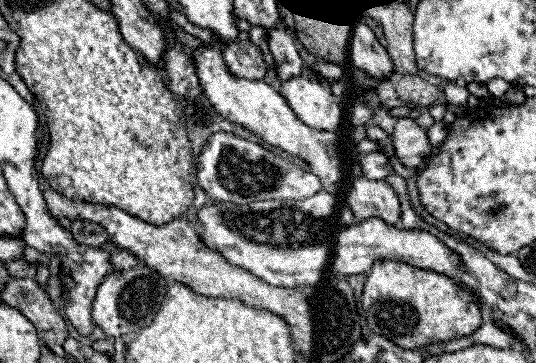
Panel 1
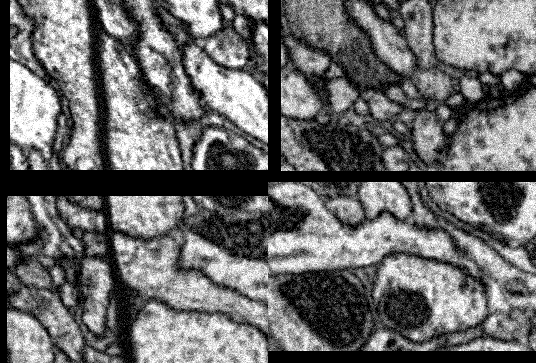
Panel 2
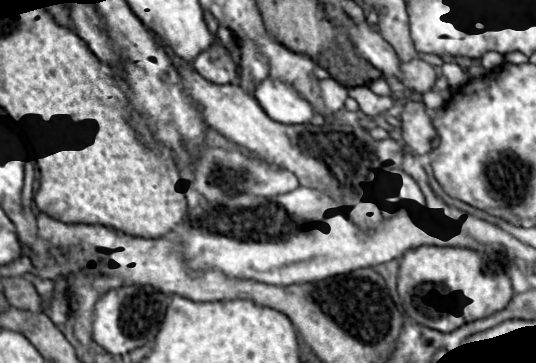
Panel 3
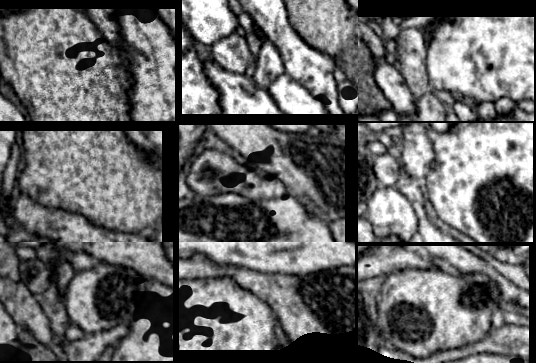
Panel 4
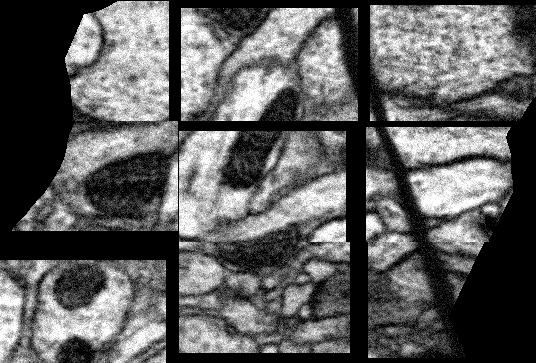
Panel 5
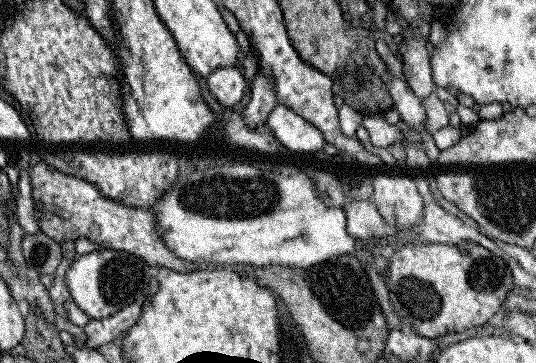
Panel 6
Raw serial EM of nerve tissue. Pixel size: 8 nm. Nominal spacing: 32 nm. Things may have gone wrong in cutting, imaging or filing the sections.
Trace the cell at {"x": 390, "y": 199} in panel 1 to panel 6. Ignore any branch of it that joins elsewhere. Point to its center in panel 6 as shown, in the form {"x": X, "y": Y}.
{"x": 396, "y": 197}

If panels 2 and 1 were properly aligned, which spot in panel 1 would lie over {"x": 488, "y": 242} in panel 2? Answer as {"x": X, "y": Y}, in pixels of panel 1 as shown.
{"x": 477, "y": 251}

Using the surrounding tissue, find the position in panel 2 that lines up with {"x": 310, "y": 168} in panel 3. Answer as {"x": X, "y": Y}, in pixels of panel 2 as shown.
{"x": 309, "y": 165}

